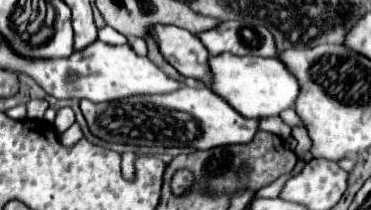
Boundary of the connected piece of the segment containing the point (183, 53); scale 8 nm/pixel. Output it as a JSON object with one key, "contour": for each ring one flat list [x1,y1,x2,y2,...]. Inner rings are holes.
{"contour":[[154,24,152,40,156,42,160,54,184,76,192,76,204,84,210,84,210,70,208,70,208,50,204,44,188,30,168,24],[210,76,210,78,206,78]]}

